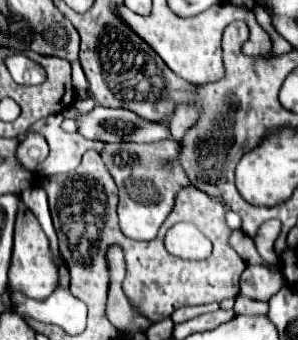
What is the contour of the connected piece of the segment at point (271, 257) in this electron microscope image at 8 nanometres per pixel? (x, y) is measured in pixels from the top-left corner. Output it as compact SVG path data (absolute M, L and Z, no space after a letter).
M268 220L266 224L260 226L260 230L256 232L256 236L252 238L254 240L254 246L258 246L256 250L262 254L262 258L266 262L272 262L272 264L278 264L276 260L276 254L274 254L274 240L280 232L280 222L278 220Z

